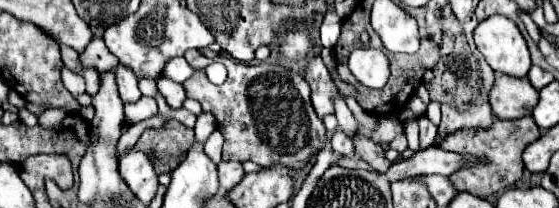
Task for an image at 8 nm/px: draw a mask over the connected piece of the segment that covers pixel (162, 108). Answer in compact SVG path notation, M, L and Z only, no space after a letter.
M157 94L157 96L155 96L155 100L158 105L158 111L168 119L179 120L181 124L185 124L185 126L189 126L189 128L193 128L193 126L195 126L195 120L197 120L197 116L195 116L195 114L187 112L185 108L181 108L181 110L173 110L169 108L161 94Z

